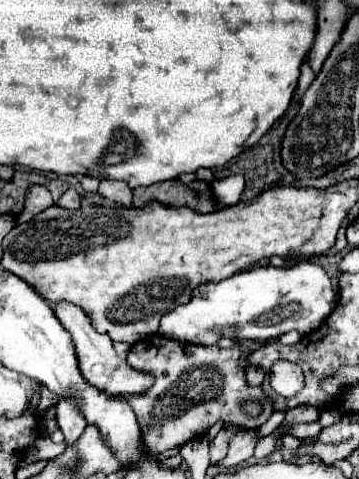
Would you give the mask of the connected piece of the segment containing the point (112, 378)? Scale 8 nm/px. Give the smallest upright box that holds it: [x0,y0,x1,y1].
[52,300,152,394]

